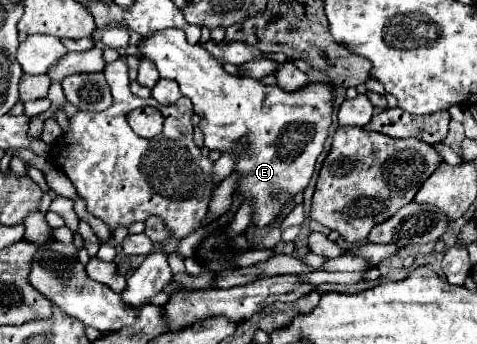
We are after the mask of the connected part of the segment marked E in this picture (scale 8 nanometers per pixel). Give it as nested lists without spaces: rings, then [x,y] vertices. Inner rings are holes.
[[[181,30],[155,32],[149,40],[141,40],[139,48],[145,58],[157,64],[161,78],[177,80],[181,94],[191,98],[195,114],[201,118],[199,126],[205,136],[205,146],[221,154],[235,152],[235,156],[239,158],[233,166],[233,170],[239,174],[235,192],[243,200],[253,200],[255,210],[251,222],[259,228],[273,224],[273,220],[279,216],[279,210],[309,186],[315,162],[323,152],[323,144],[329,134],[335,90],[327,82],[309,82],[305,88],[297,92],[285,92],[277,84],[267,86],[261,80],[231,76],[213,56],[209,56],[205,48],[201,48],[199,44],[191,46]]]

